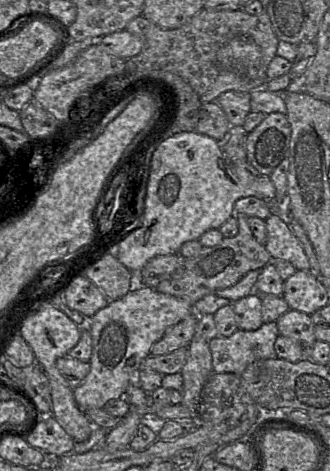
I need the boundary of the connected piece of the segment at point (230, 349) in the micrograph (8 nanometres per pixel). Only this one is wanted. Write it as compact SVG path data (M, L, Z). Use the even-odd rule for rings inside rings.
M276 322L263 323L253 331L238 329L229 337L209 341L214 373L241 375L254 361L277 357L274 344L279 336Z

